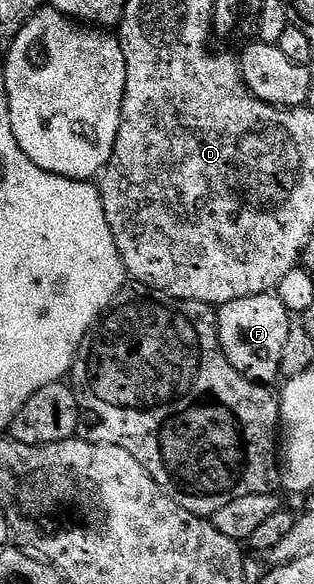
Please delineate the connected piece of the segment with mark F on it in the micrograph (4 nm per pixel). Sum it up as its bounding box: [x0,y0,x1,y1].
[216,295,293,386]

